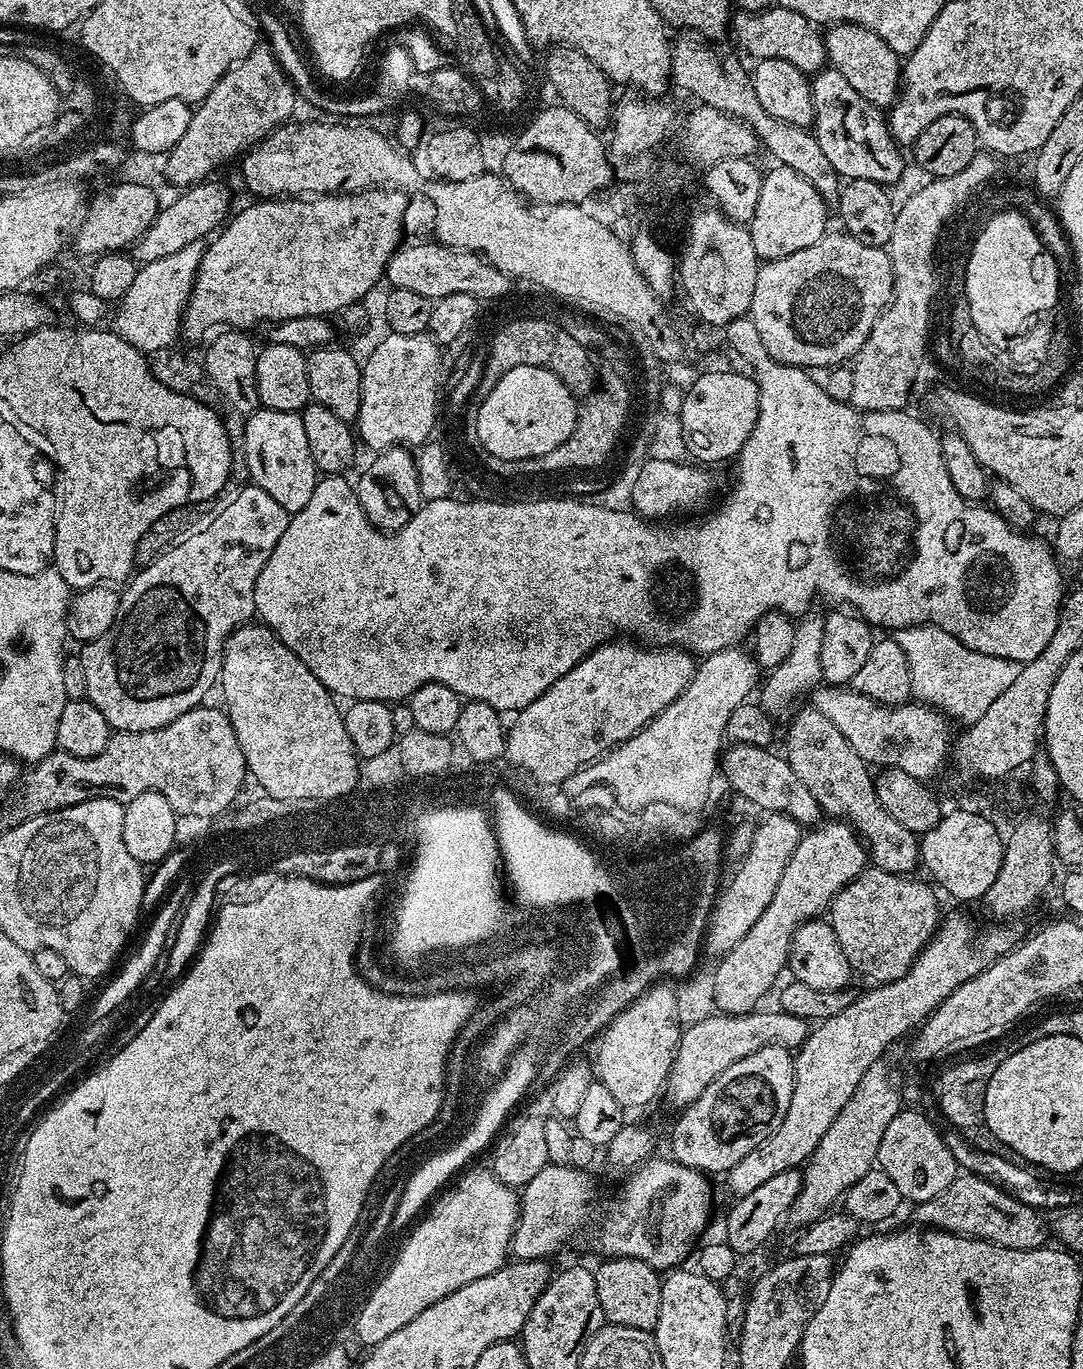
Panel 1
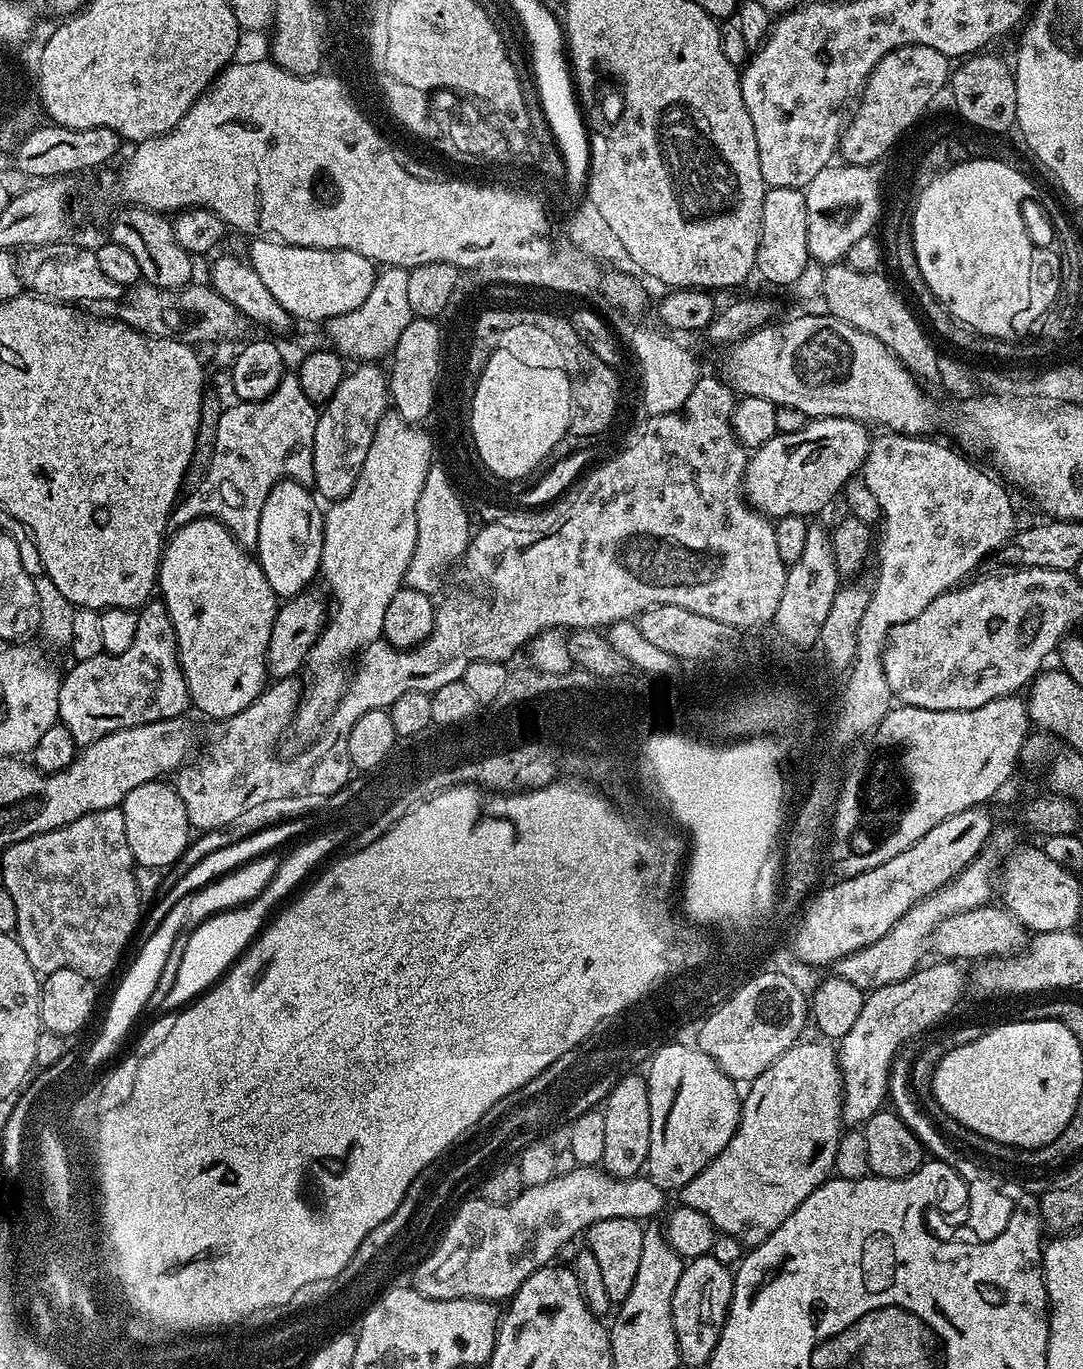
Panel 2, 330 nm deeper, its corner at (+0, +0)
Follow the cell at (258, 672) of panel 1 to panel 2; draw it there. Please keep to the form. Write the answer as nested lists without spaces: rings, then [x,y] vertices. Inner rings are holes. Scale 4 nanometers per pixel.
[[[202,519],[195,520],[189,524],[183,524],[175,529],[167,537],[166,543],[160,553],[160,571],[158,573],[158,596],[164,601],[164,608],[170,614],[170,622],[174,626],[176,635],[176,655],[180,657],[180,669],[186,678],[188,687],[188,699],[193,709],[197,708],[204,716],[212,716],[213,721],[229,720],[234,714],[246,710],[248,704],[253,704],[258,699],[260,693],[266,687],[266,677],[268,676],[268,667],[266,666],[266,650],[270,642],[270,630],[274,626],[274,618],[278,607],[278,597],[266,582],[266,574],[262,570],[260,561],[249,549],[243,548],[237,540],[230,534],[226,526],[217,520]]]

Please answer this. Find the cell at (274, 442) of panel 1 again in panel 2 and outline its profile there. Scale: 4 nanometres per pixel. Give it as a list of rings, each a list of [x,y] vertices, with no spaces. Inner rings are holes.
[[[285,478],[266,494],[262,518],[258,522],[254,555],[266,574],[266,582],[270,582],[278,598],[291,598],[305,591],[311,585],[308,583],[317,579],[322,562],[324,512],[316,505],[317,497],[296,480],[299,479]]]

